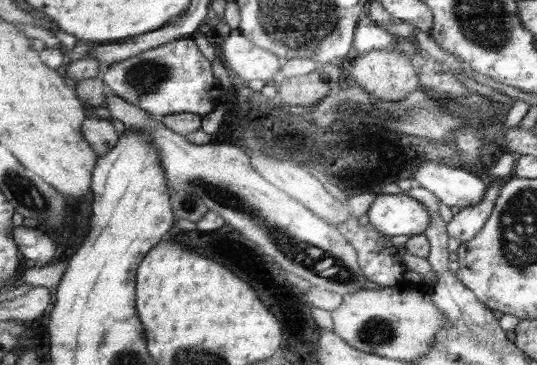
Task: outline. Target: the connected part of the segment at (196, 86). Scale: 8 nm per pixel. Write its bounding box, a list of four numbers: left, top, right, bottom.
[103,38,221,118]

